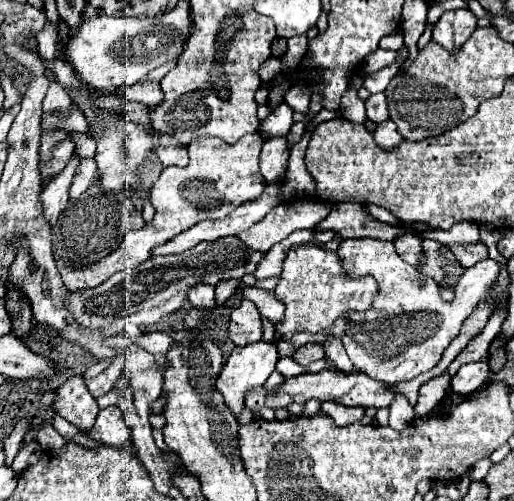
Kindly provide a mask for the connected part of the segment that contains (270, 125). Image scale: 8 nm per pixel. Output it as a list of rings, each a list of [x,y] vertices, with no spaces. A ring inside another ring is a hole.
[[[283,101],[273,113],[269,113],[267,119],[261,121],[261,129],[269,131],[271,137],[285,137],[293,125],[293,109]]]

